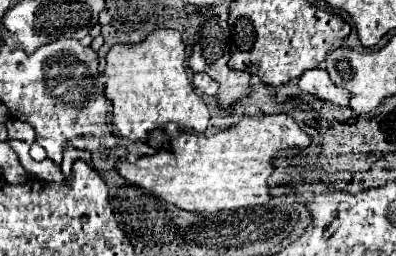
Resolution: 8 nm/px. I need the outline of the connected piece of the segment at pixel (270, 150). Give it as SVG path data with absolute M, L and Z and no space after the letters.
M256 115L256 117L242 117L242 121L226 131L216 135L202 135L202 133L182 133L180 137L172 139L170 151L158 151L152 157L140 157L136 163L120 161L118 173L136 183L142 189L156 193L160 199L194 213L216 213L224 209L242 209L242 207L256 207L270 201L268 193L268 177L274 171L274 159L284 149L304 149L312 143L312 139L300 129L300 125L290 115Z

